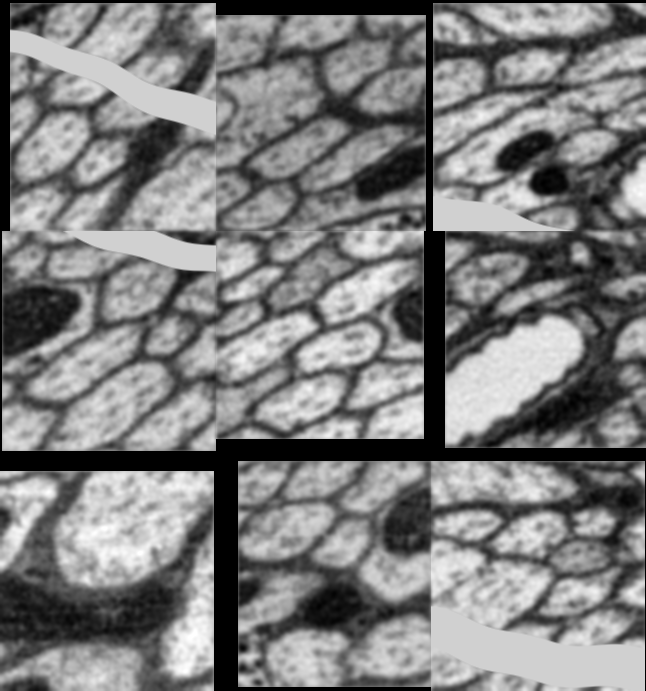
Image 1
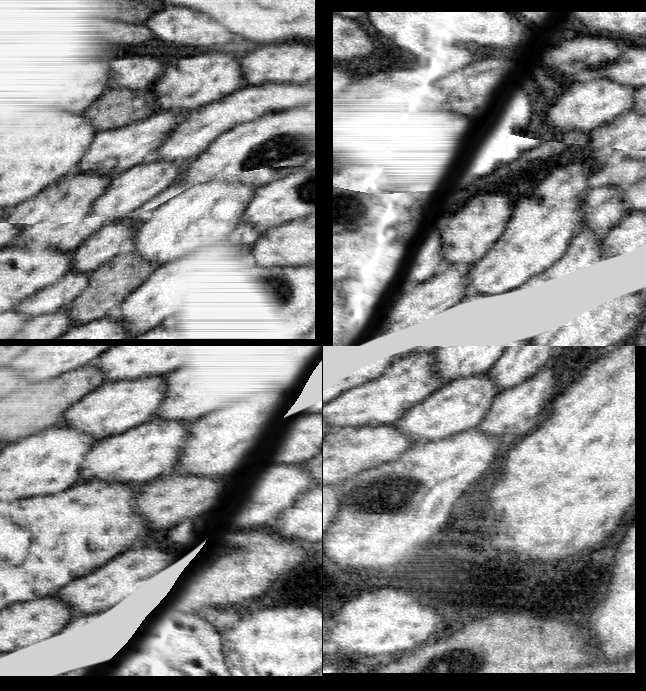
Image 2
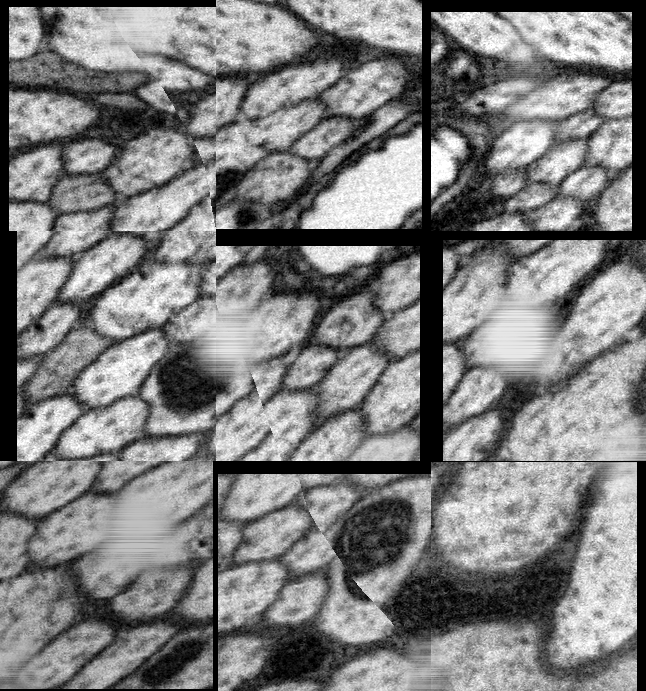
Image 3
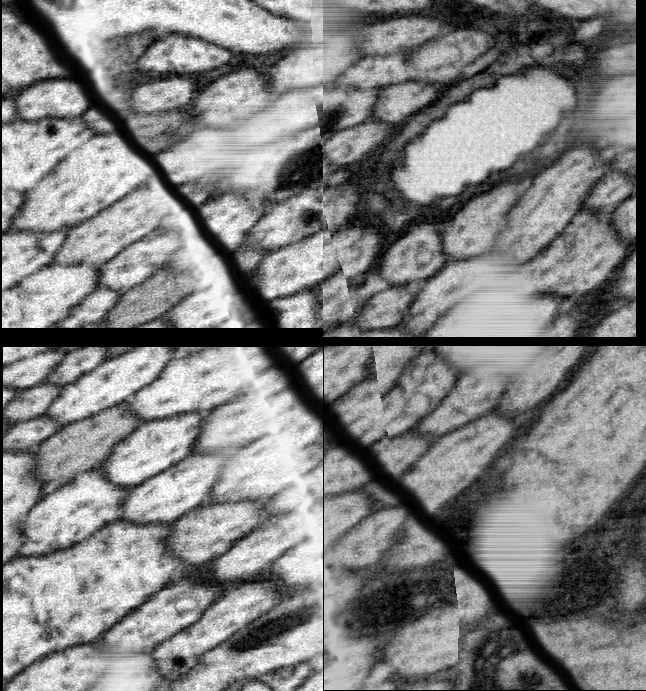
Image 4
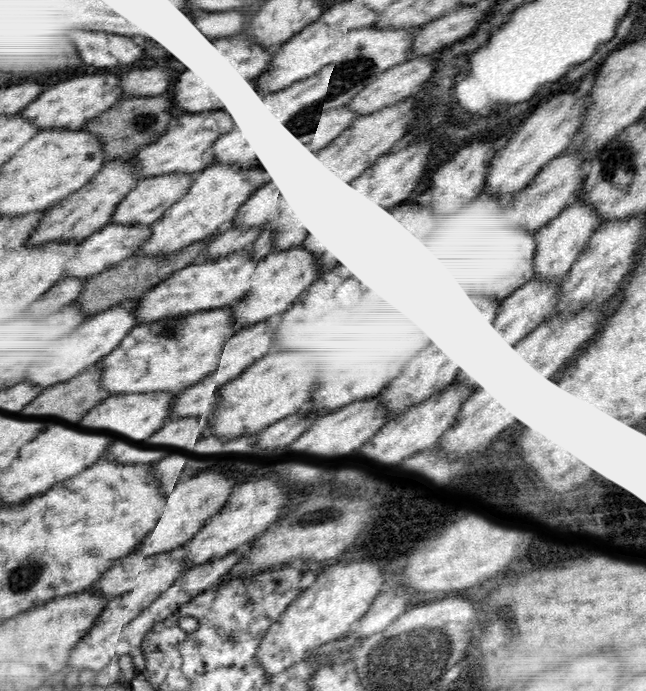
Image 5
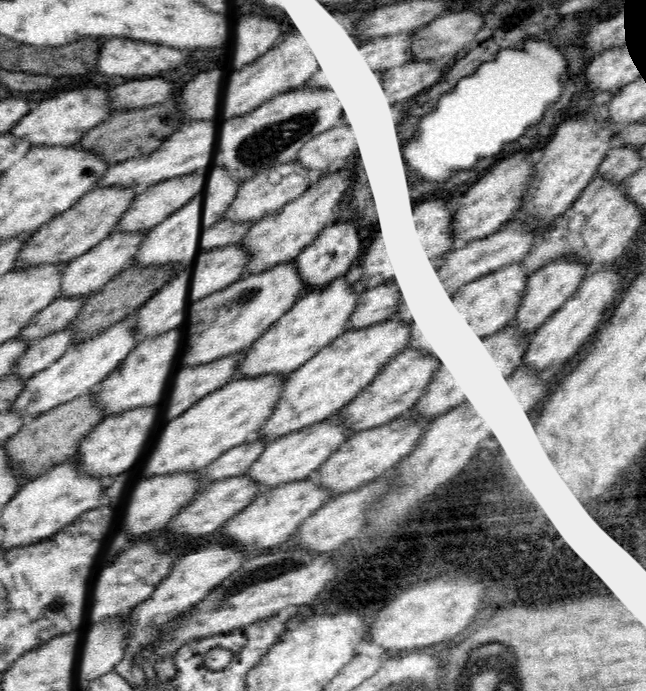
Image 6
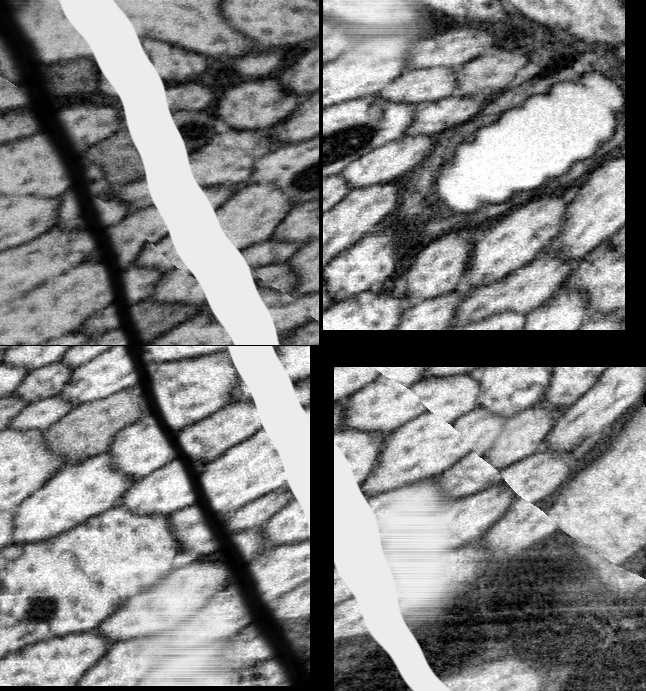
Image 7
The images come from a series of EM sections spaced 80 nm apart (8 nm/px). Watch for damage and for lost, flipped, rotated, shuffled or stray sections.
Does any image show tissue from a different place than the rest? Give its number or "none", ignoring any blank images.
none

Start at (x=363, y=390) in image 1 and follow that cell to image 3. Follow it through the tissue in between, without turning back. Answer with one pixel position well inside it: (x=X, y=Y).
(x=145, y=460)

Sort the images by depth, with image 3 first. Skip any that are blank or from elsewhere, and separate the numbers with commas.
3, 1, 2, 4, 6, 7, 5

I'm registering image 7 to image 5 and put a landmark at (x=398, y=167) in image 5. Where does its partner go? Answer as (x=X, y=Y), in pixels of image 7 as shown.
(x=388, y=239)

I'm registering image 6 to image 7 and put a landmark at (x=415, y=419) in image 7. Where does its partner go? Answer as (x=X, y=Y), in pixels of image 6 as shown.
(x=328, y=346)

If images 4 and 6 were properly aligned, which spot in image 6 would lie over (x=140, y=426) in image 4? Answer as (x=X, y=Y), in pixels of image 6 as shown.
(x=93, y=427)

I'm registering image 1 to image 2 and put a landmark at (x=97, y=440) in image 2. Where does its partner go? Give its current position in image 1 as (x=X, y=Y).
(x=299, y=428)

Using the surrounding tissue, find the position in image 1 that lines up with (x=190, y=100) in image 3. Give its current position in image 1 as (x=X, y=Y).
(x=485, y=63)

